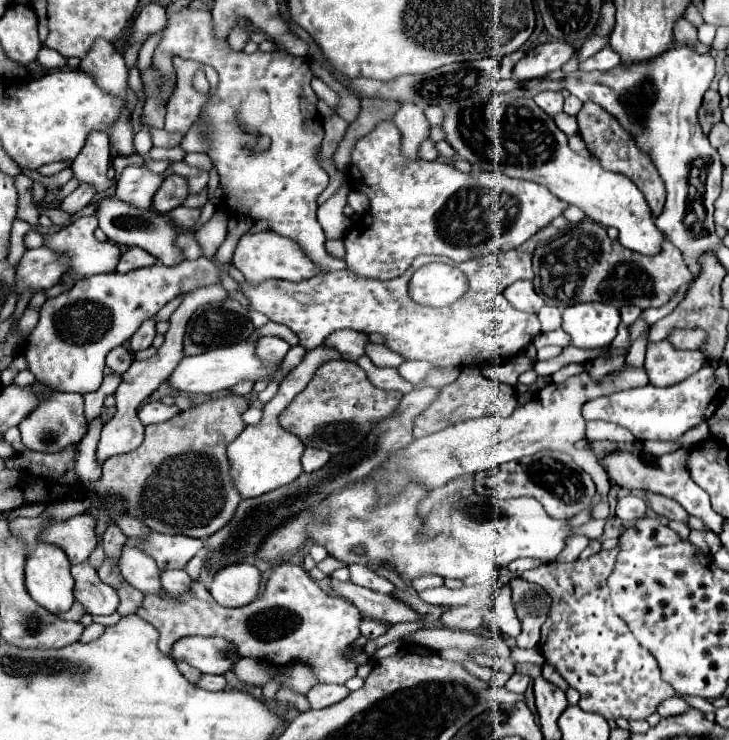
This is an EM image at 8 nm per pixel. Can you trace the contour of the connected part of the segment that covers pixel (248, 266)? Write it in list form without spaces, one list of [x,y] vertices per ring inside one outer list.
[[[274,231],[266,233],[246,233],[234,251],[234,265],[242,271],[246,281],[260,283],[264,279],[288,279],[288,281],[304,281],[308,277],[316,277],[322,273],[318,265],[310,263],[310,257],[302,251],[302,247],[296,241],[290,241],[288,237],[282,237]]]

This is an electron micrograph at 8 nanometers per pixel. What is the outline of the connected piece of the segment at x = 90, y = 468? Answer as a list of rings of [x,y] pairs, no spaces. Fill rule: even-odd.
[[[96,417],[90,421],[88,433],[79,443],[79,455],[74,472],[78,478],[85,481],[96,481],[101,477],[101,465],[96,461],[96,449],[102,431],[102,421]]]

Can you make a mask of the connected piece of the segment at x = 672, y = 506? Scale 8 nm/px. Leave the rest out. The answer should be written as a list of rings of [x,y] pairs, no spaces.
[[[648,495],[650,499],[650,505],[652,509],[660,515],[660,517],[668,517],[670,521],[684,521],[688,523],[690,515],[672,499],[666,499],[666,497],[660,497],[660,495]]]

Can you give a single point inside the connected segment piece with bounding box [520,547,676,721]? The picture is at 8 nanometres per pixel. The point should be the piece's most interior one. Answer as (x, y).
(588, 644)

